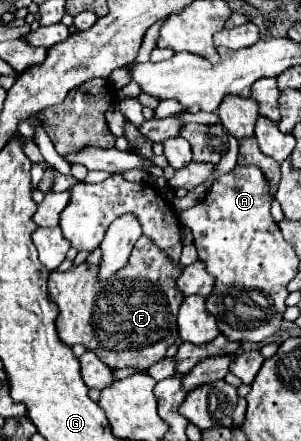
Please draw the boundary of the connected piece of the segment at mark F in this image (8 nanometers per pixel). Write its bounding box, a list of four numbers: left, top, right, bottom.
[48,236,182,372]

